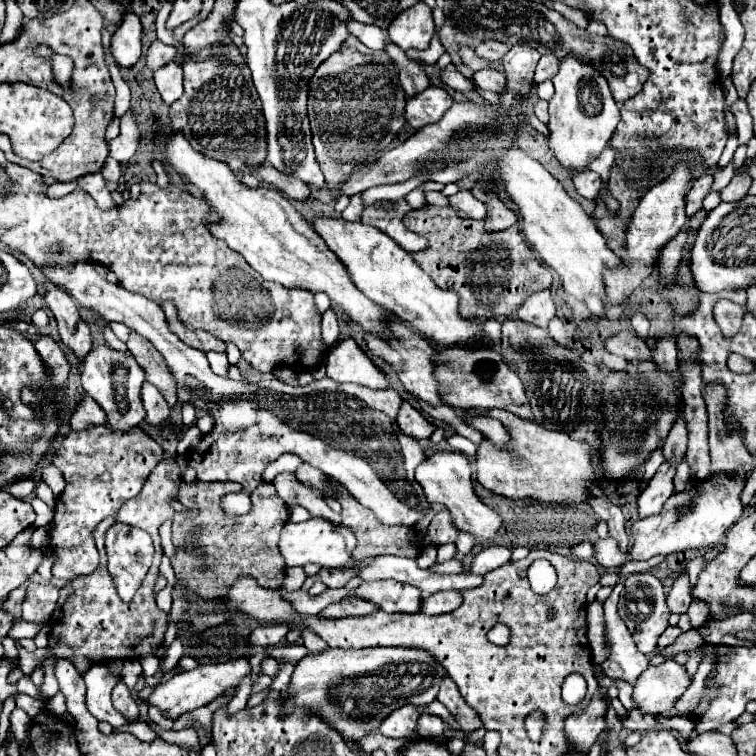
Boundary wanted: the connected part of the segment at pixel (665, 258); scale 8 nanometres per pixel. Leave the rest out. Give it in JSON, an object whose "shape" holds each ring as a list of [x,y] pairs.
{"shape":[[[680,230],[680,234],[678,234],[674,240],[670,240],[670,242],[664,246],[664,250],[660,252],[658,270],[660,270],[660,274],[662,274],[668,282],[672,282],[672,278],[674,278],[674,274],[676,274],[676,268],[678,268],[678,262],[680,262],[680,258],[682,258],[682,254],[686,252],[686,248],[684,248],[686,240],[688,240],[688,232],[686,232],[686,230]]]}

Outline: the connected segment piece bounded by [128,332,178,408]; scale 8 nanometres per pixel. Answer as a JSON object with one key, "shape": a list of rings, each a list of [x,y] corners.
{"shape":[[[136,332],[130,334],[128,348],[130,348],[132,356],[136,358],[138,366],[144,370],[146,380],[162,392],[162,396],[166,398],[170,408],[176,406],[176,402],[178,402],[176,380],[172,378],[172,372],[168,370],[168,364],[164,362],[164,358],[160,358],[160,352],[146,338],[138,336]]]}

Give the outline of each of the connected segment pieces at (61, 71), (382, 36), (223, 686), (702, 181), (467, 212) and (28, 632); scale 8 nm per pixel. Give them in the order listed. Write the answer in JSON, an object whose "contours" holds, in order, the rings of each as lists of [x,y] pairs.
{"contours":[[[[52,54],[52,66],[54,66],[54,76],[60,84],[68,86],[70,82],[70,74],[72,74],[72,60],[68,56],[58,56]]],[[[352,22],[348,26],[348,30],[370,50],[384,50],[384,46],[388,44],[388,36],[384,30],[380,30],[378,26],[370,26],[370,24],[362,24],[362,22]]],[[[236,658],[230,662],[220,662],[220,664],[204,664],[198,666],[190,672],[182,672],[178,676],[172,676],[170,680],[162,682],[148,698],[148,706],[156,706],[164,718],[176,722],[182,714],[188,714],[200,706],[206,706],[208,702],[212,702],[218,694],[222,694],[228,688],[236,688],[242,678],[250,672],[250,662],[246,658]]],[[[702,176],[702,178],[698,178],[698,180],[690,186],[690,190],[688,190],[688,194],[686,194],[686,214],[688,214],[688,216],[696,214],[696,212],[702,208],[702,200],[704,200],[704,196],[708,194],[710,186],[712,186],[712,176]]],[[[460,190],[458,194],[454,194],[450,198],[450,206],[466,218],[472,218],[472,220],[484,220],[486,218],[486,206],[480,200],[476,200],[472,196],[472,192],[468,192],[468,190]]],[[[18,620],[18,622],[10,628],[8,636],[10,636],[14,642],[18,642],[18,640],[22,640],[22,638],[36,638],[36,634],[38,634],[44,626],[46,626],[46,622],[26,622],[26,620]]]]}

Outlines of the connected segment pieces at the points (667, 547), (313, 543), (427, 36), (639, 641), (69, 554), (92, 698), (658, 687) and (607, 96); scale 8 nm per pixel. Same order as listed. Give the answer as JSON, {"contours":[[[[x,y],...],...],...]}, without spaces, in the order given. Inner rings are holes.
{"contours":[[[[738,474],[736,478],[712,476],[704,482],[696,482],[694,486],[690,486],[680,494],[672,494],[658,516],[634,522],[632,526],[634,546],[628,552],[622,552],[614,538],[596,540],[592,544],[596,564],[602,568],[618,568],[626,562],[644,561],[644,550],[648,550],[648,558],[652,558],[656,554],[674,554],[684,552],[688,548],[710,548],[720,544],[726,538],[730,526],[736,524],[736,520],[744,512],[744,506],[740,502],[740,490],[744,488],[744,482],[746,482],[744,474]]],[[[310,518],[300,524],[288,522],[282,528],[278,546],[280,546],[280,554],[286,562],[286,566],[304,566],[308,562],[316,562],[326,568],[344,568],[352,560],[350,554],[356,546],[356,538],[354,538],[352,530],[348,530],[346,526],[336,526],[324,518]]],[[[416,2],[408,10],[402,10],[388,26],[390,42],[400,46],[402,50],[426,50],[434,36],[434,20],[432,10],[424,2]]],[[[644,572],[644,574],[630,574],[624,582],[624,590],[620,594],[618,602],[618,614],[622,622],[628,626],[638,650],[642,654],[652,654],[656,650],[660,634],[668,628],[668,618],[670,610],[666,606],[666,588],[664,584],[654,578],[654,574]]],[[[92,426],[88,430],[68,432],[62,438],[60,446],[54,450],[52,462],[62,470],[66,478],[66,488],[58,496],[52,528],[48,532],[50,546],[60,558],[52,568],[52,574],[56,578],[72,580],[82,574],[92,574],[98,568],[98,550],[92,532],[96,530],[98,522],[112,514],[118,514],[120,506],[140,492],[148,474],[156,466],[156,458],[160,460],[156,452],[144,452],[140,466],[140,448],[146,450],[160,446],[140,428],[122,434],[108,430],[108,426]]],[[[96,664],[84,674],[84,682],[88,688],[86,692],[88,712],[94,718],[112,724],[114,728],[128,724],[126,718],[122,718],[122,714],[118,714],[112,706],[111,692],[119,681],[120,676],[113,675],[106,664]]],[[[666,660],[658,666],[650,666],[638,678],[634,686],[634,700],[638,702],[638,708],[642,712],[664,714],[674,708],[674,704],[686,692],[690,682],[692,678],[682,664]]],[[[568,56],[560,64],[560,72],[552,78],[556,92],[550,98],[550,120],[548,120],[548,146],[554,158],[572,174],[590,170],[590,160],[598,158],[600,152],[608,146],[610,136],[614,134],[620,122],[620,110],[614,102],[608,82],[586,62],[580,62],[574,56]]]]}

